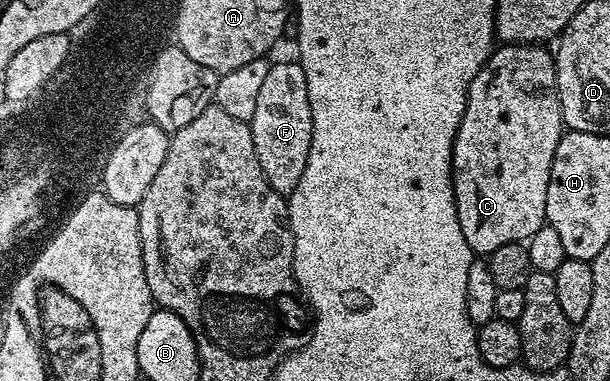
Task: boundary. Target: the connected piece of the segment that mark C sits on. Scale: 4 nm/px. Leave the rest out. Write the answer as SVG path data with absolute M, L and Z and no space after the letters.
M503 43L501 46L495 47L491 52L490 57L486 60L486 65L480 69L476 74L476 78L472 78L472 86L468 90L466 95L466 105L464 106L464 118L460 122L458 127L458 133L454 139L454 153L452 154L452 162L450 163L452 169L452 175L454 177L454 201L456 202L456 210L458 211L458 217L460 218L460 230L464 230L464 238L468 242L468 246L476 254L489 254L500 250L500 246L508 246L509 244L521 244L529 240L532 234L536 234L536 230L540 230L542 225L546 223L546 203L548 202L548 182L550 181L550 171L552 170L552 158L556 154L556 146L560 142L562 133L564 131L564 125L562 123L562 111L560 110L560 102L558 101L558 87L556 86L556 74L554 73L554 58L548 51L545 52L545 47L538 44L507 44Z

